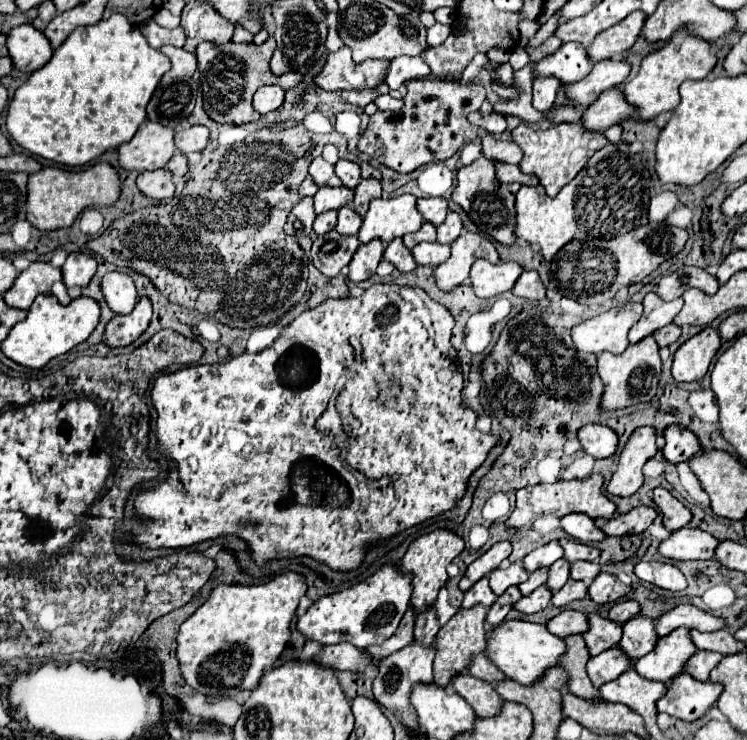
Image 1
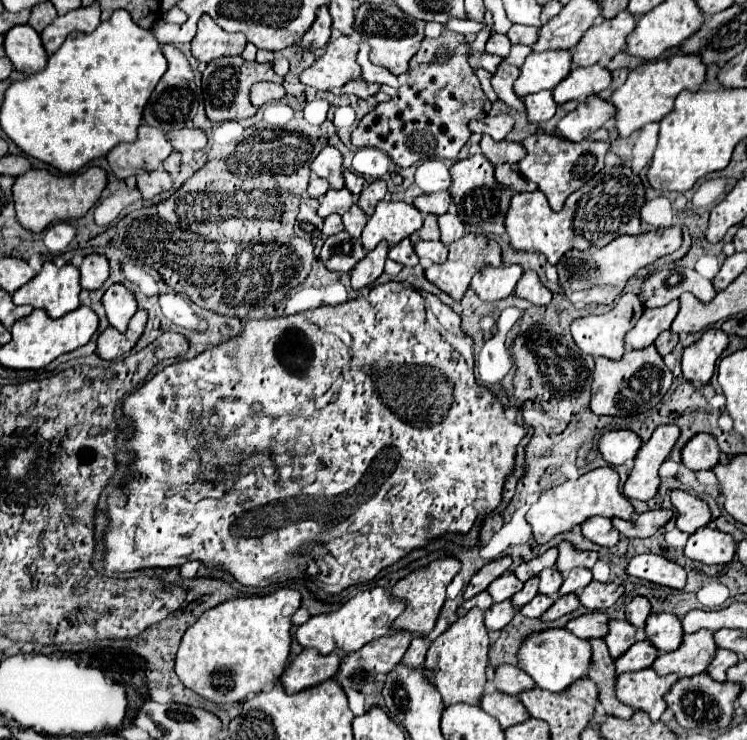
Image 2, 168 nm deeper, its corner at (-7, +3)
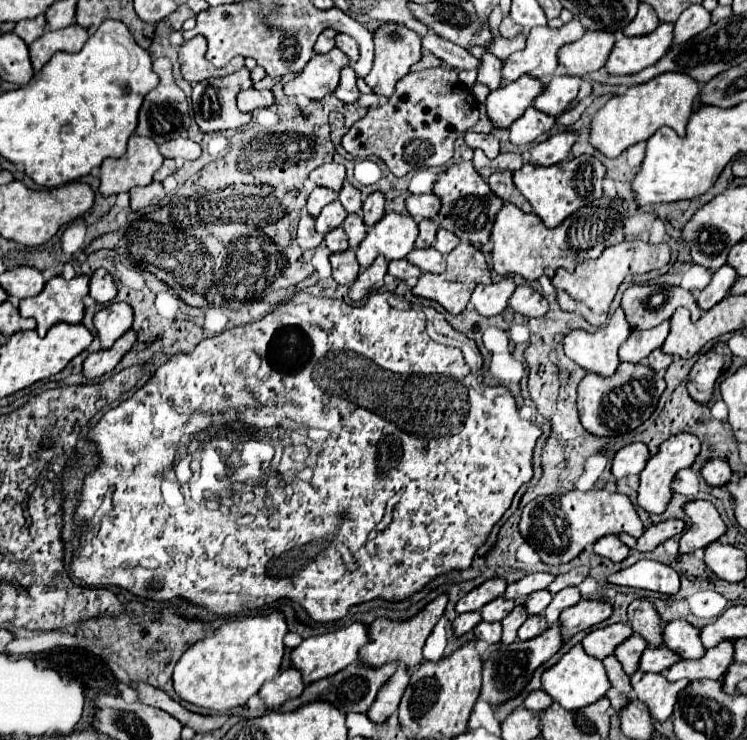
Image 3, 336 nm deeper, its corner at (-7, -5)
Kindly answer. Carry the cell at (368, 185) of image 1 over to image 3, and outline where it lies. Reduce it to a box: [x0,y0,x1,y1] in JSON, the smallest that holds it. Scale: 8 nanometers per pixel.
[363,193,385,227]

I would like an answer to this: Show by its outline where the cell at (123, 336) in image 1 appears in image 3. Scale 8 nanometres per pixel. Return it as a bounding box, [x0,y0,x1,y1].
[83,331,135,379]

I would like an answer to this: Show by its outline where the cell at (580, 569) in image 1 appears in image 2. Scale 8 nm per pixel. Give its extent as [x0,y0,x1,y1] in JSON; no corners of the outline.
[557,567,593,595]

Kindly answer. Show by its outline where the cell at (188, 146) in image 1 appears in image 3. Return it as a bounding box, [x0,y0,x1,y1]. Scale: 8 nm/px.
[159,137,201,159]

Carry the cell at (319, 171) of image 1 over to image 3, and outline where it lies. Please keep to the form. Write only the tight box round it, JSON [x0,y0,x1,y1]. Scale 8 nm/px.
[309,163,345,191]

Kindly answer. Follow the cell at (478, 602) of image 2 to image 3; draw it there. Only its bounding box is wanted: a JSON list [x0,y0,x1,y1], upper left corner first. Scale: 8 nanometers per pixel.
[453,613,481,637]

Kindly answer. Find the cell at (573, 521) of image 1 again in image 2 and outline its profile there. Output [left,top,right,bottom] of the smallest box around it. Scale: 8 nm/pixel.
[581,517,619,547]

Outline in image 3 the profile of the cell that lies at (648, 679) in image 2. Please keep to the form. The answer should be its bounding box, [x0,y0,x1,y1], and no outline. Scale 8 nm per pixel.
[631,671,689,721]

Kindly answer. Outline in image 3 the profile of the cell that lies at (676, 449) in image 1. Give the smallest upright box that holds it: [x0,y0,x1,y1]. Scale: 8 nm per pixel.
[701,459,731,487]

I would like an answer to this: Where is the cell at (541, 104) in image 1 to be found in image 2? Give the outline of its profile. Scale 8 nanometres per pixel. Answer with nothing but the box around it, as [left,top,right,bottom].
[525,91,557,123]

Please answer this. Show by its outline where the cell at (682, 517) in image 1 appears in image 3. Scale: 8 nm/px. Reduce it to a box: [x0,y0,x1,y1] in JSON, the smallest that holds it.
[679,501,727,553]

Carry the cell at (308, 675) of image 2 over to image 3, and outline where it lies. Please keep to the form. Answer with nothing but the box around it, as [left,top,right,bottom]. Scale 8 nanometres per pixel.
[259,669,305,709]

